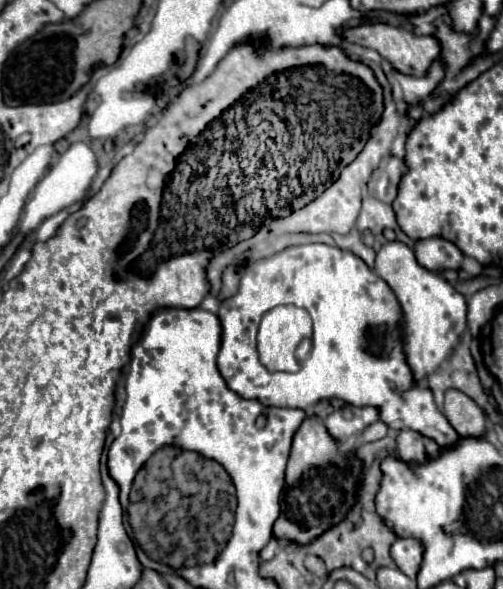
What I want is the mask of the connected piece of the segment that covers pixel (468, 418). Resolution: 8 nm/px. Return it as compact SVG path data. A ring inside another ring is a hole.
M450 389L444 397L444 415L460 437L486 437L486 415L484 411L462 391Z

